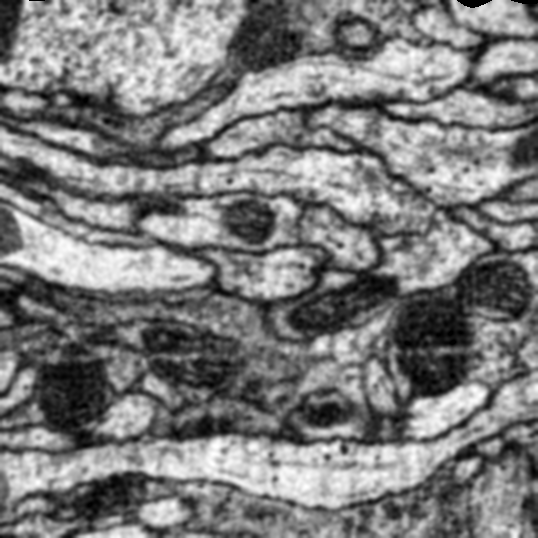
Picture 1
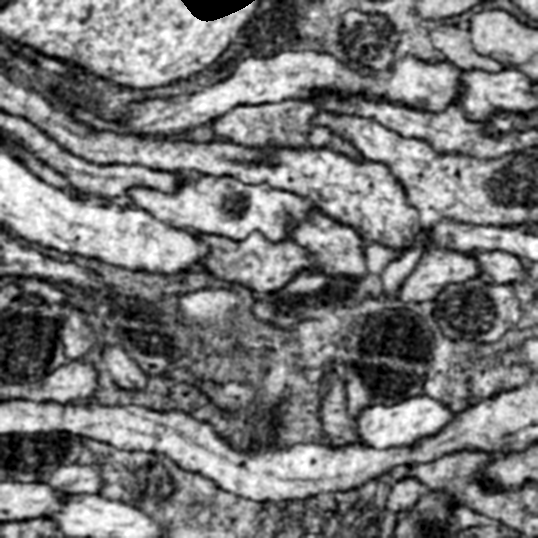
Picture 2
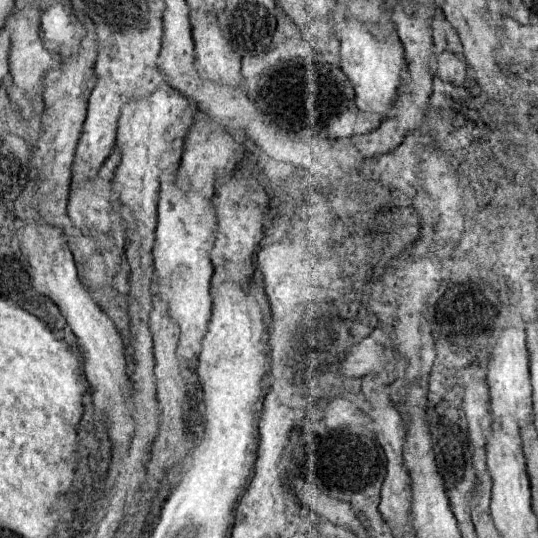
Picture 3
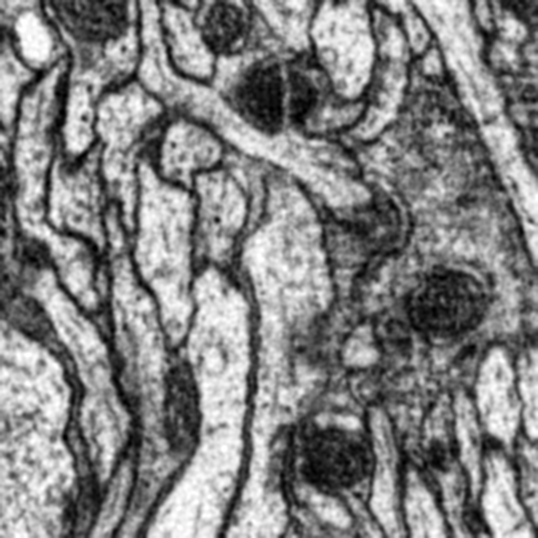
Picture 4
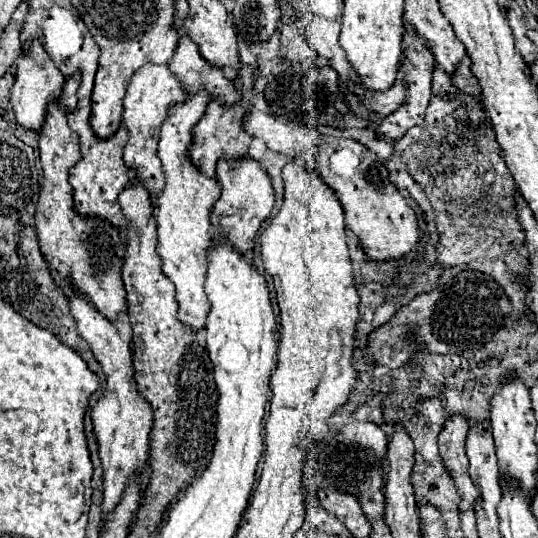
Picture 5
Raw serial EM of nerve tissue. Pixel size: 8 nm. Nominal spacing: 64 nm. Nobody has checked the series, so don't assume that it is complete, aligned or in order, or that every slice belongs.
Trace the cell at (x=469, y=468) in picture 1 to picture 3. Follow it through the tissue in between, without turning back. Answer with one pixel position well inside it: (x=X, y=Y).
(x=448, y=65)

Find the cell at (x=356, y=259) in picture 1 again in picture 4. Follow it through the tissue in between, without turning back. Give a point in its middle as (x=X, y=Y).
(x=187, y=147)

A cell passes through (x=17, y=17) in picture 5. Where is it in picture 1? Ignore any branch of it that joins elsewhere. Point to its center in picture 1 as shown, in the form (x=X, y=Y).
(x=437, y=24)

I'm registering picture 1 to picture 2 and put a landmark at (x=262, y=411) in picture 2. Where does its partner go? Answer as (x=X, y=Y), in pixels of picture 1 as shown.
(x=314, y=420)

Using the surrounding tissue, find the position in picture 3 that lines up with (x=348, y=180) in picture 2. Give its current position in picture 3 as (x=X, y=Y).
(x=136, y=167)

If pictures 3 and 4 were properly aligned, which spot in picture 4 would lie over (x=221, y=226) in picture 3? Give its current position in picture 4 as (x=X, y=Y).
(x=201, y=228)

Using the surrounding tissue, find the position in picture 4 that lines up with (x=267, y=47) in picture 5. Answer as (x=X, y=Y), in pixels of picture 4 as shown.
(x=241, y=47)

